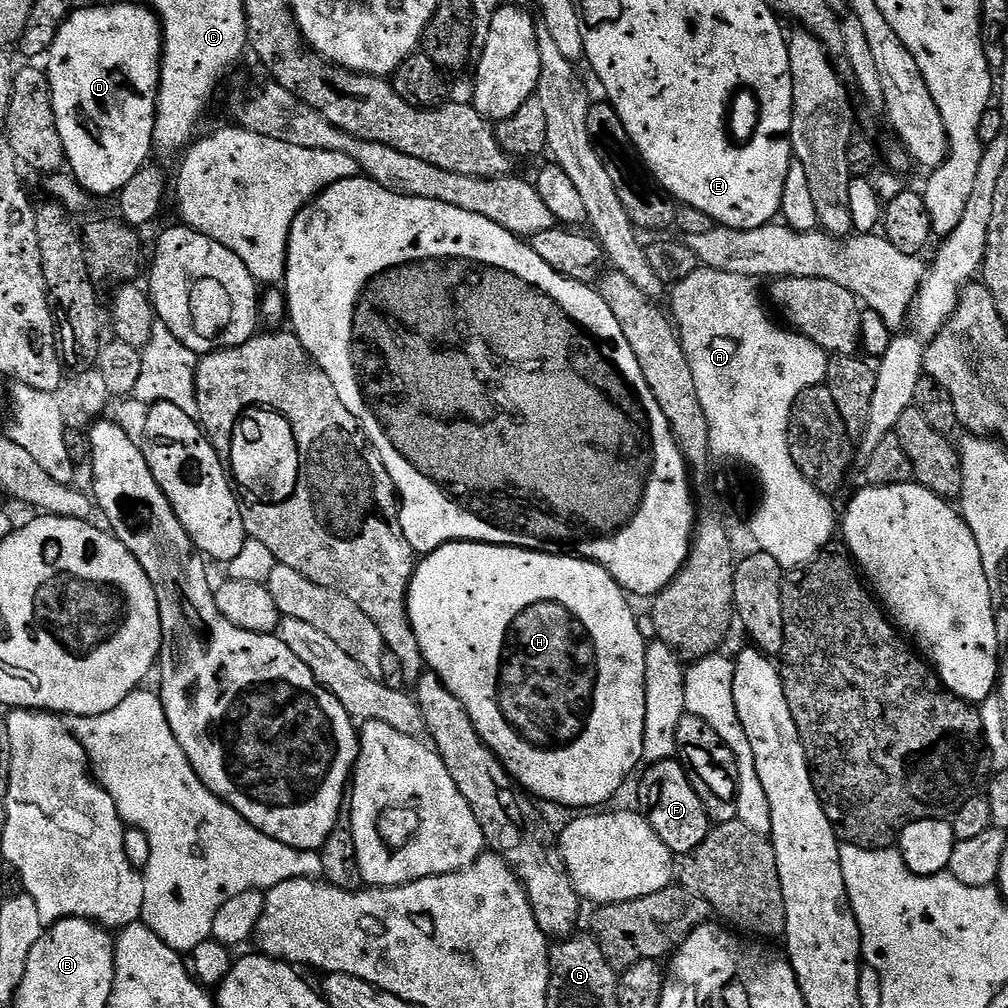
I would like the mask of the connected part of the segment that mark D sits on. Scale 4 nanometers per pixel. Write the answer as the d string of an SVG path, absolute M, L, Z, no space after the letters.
M108 4L105 8L79 8L77 7L68 13L68 19L58 30L58 34L46 56L46 61L48 60L46 83L50 93L50 107L56 116L58 134L62 138L66 164L71 175L75 176L89 193L95 194L97 192L100 196L115 197L130 182L130 178L134 178L134 174L138 174L141 168L149 163L148 155L154 152L156 109L160 90L162 53L164 51L164 29L159 15L151 7L145 6L143 8L140 4Z

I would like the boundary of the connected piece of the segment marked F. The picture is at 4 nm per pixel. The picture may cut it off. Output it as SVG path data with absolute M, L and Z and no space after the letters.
M671 758L653 763L640 788L644 791L646 815L664 845L674 854L691 854L708 837L710 817L704 799L696 792L691 775L679 759Z

